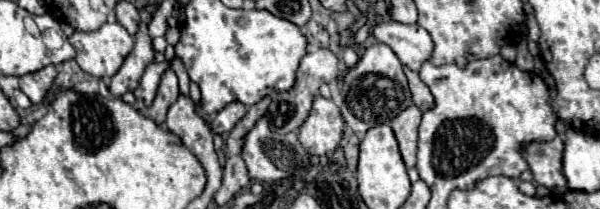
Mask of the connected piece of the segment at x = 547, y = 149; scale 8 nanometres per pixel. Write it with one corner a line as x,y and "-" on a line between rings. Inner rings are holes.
556,137
550,143
546,143
546,141
526,143
522,147
522,155
530,167
530,173
532,173
536,185
546,187
548,191
554,191
554,185
556,185
556,189
566,187
566,179
562,177
562,137

